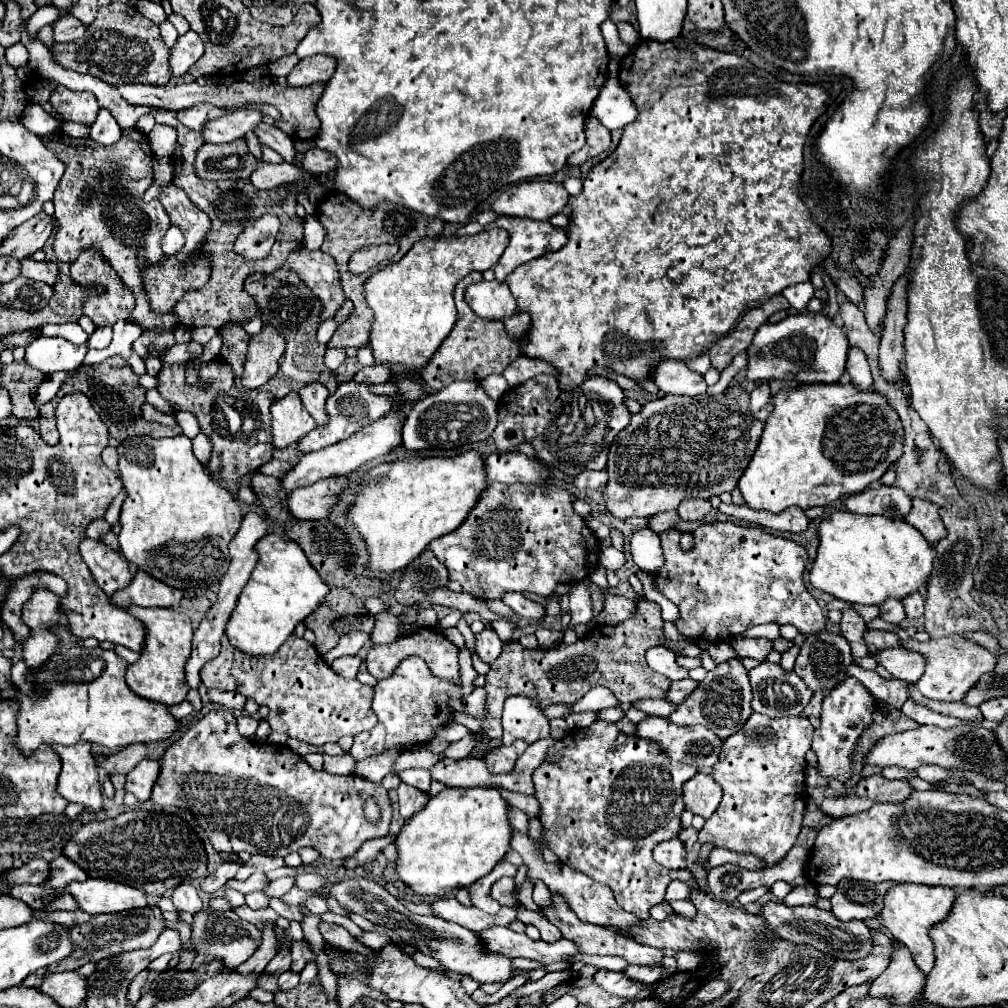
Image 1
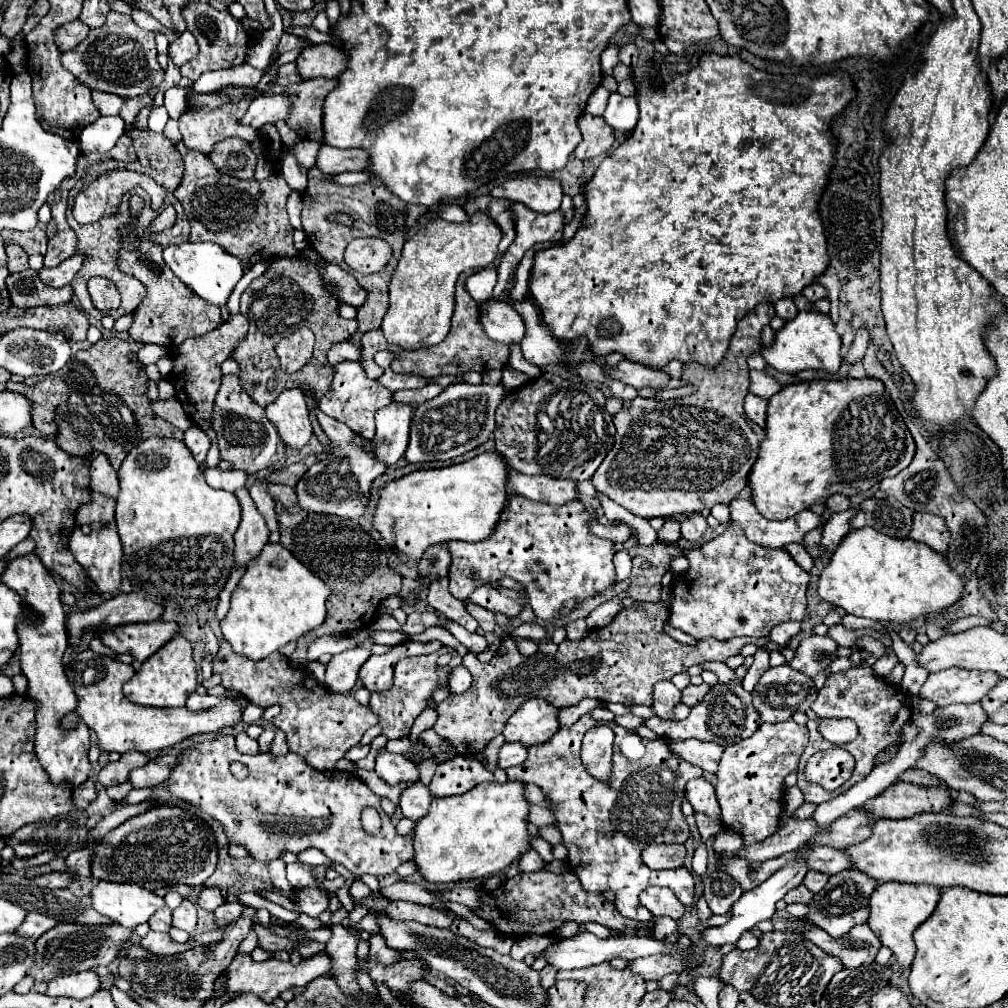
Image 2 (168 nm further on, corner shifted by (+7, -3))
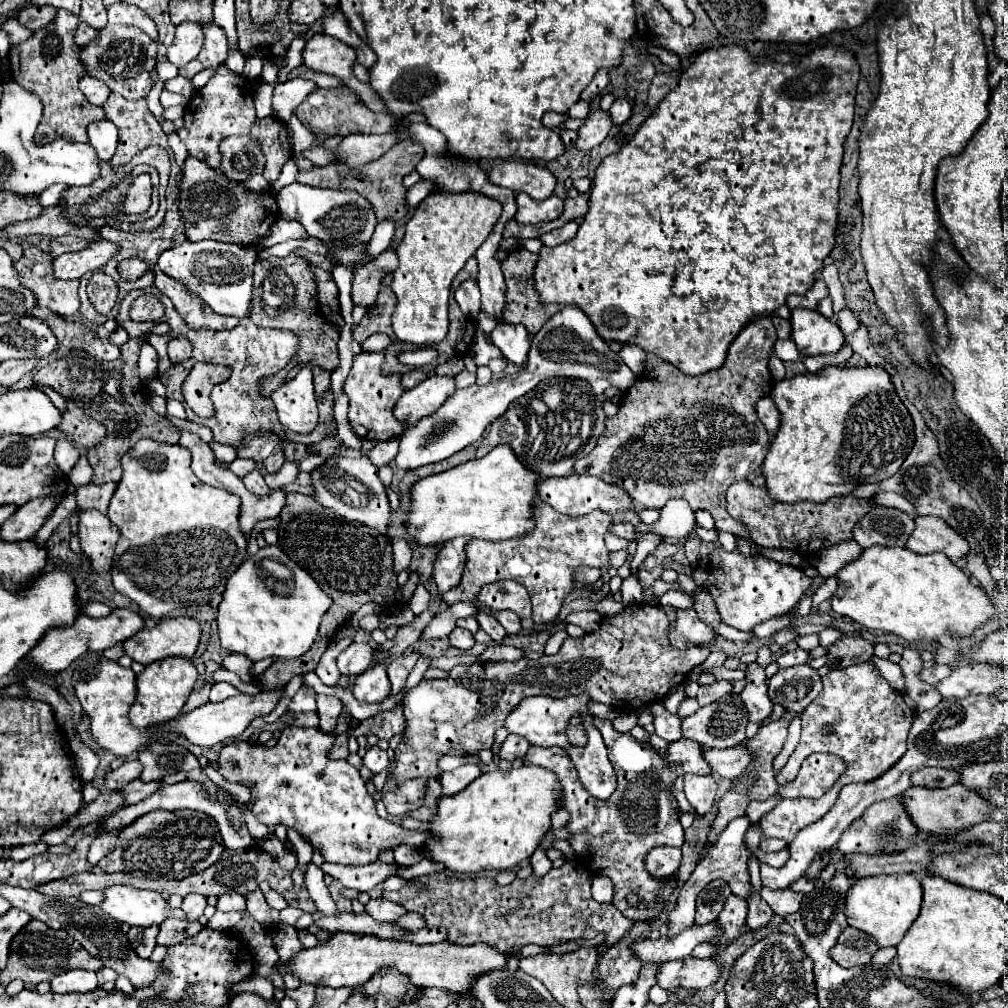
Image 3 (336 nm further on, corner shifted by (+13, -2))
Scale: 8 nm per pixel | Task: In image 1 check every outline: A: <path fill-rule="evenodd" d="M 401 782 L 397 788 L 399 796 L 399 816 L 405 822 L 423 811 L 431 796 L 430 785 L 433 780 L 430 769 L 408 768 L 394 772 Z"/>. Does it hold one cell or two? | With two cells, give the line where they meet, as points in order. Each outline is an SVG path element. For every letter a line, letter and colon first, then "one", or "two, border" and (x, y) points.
A: two, border (401, 782), (404, 781), (428, 793)

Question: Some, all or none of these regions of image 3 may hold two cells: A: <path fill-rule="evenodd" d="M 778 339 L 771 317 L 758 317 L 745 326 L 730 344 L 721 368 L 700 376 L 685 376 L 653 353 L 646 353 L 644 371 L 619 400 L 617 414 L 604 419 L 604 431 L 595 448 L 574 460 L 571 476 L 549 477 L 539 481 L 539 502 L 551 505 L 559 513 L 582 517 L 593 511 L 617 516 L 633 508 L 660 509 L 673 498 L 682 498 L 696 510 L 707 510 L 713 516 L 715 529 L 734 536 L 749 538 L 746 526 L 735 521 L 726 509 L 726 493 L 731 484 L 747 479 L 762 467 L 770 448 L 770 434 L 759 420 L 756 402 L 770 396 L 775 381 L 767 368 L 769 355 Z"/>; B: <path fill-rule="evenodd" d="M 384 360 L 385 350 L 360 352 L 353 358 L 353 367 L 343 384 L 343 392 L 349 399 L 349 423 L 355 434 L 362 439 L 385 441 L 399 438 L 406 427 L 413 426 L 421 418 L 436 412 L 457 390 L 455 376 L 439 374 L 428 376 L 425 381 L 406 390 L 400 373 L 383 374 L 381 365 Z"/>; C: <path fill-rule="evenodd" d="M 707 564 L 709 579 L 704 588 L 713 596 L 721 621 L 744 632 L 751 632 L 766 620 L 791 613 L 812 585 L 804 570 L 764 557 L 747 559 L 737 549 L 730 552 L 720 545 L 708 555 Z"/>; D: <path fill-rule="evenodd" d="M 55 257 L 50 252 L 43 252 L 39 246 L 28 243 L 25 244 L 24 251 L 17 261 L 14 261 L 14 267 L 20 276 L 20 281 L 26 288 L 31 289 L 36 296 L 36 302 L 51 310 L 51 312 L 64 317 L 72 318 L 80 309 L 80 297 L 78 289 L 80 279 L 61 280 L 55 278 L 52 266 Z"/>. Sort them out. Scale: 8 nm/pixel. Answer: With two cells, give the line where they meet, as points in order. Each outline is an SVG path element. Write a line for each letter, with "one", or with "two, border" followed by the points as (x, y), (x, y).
A: two, border (574, 473), (595, 475), (604, 481), (620, 485), (628, 494), (635, 507)
B: two, border (406, 390), (395, 402), (392, 412), (406, 426)
C: one
D: one

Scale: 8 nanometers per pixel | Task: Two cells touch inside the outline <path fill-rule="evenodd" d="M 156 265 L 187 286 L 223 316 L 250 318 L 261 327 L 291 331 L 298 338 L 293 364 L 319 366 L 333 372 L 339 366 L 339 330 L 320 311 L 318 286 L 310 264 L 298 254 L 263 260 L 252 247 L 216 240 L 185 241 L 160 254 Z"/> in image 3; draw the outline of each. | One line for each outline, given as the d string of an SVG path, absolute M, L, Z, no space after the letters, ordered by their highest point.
M216 240L185 241L160 254L156 265L175 281L187 286L209 307L223 316L250 318L252 310L254 264L258 253L252 247Z
M294 253L281 258L271 256L267 260L263 260L261 256L257 255L254 264L253 292L250 315L252 323L261 327L291 331L298 338L298 349L295 358L293 358L293 364L310 365L310 367L319 366L329 372L333 372L339 366L339 352L337 351L339 330L320 311L316 278L307 261Z

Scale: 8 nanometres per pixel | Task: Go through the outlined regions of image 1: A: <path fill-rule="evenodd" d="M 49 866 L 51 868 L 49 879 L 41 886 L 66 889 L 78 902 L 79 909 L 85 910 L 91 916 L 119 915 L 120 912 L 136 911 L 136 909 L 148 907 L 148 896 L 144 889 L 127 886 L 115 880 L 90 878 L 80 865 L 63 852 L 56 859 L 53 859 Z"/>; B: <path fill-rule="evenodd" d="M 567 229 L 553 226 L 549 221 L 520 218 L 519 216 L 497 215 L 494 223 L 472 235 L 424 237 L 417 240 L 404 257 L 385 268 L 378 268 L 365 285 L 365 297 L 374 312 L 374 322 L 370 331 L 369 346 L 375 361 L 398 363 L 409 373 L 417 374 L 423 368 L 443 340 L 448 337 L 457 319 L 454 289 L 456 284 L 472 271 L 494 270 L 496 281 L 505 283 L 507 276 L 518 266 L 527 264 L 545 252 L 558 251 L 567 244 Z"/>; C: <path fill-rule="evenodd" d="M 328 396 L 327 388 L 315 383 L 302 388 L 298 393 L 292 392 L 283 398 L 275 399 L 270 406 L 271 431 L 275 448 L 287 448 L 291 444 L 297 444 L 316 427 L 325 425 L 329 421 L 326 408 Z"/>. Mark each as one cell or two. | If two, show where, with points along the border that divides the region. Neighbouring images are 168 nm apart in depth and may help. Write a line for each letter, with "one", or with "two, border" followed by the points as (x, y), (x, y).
A: two, border (88, 876), (81, 881), (74, 880), (70, 882), (65, 888)
B: two, border (486, 228), (501, 227), (509, 237), (507, 246), (494, 264), (494, 267)
C: two, border (298, 393), (303, 406), (318, 425)

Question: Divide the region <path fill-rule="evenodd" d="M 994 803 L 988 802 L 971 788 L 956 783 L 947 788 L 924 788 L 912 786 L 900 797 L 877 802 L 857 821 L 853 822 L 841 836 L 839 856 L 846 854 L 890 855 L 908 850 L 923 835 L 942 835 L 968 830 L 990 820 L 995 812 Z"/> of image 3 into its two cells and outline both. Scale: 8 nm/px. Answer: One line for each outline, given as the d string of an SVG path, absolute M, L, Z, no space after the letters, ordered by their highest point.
M956 783L947 788L924 788L922 786L912 786L905 794L900 796L904 806L915 823L921 835L942 835L943 833L953 833L955 831L968 830L990 820L989 816L995 812L994 803L988 802L971 788Z
M900 797L877 802L869 806L868 810L857 821L853 822L841 836L838 850L839 856L846 854L890 855L908 850L921 836L919 828L912 823L909 813Z

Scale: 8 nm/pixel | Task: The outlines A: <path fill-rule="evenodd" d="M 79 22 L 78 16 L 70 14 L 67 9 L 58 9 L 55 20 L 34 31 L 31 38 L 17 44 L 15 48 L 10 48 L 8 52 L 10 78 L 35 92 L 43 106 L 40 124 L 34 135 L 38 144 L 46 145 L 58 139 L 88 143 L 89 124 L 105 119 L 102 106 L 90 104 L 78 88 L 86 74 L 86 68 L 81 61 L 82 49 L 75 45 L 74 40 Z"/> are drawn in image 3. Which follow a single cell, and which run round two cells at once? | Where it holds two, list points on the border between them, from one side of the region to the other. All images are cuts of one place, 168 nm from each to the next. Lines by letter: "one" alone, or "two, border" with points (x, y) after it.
A: one

